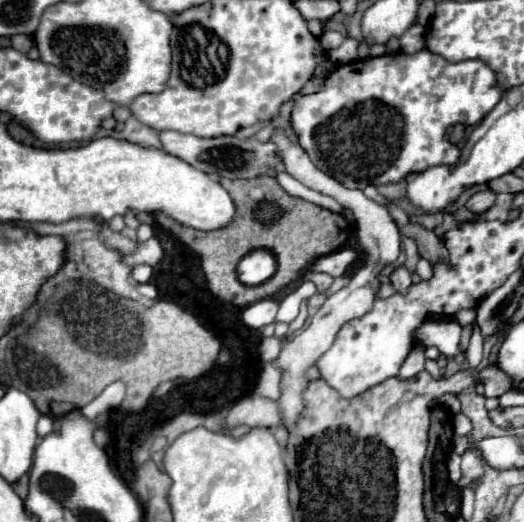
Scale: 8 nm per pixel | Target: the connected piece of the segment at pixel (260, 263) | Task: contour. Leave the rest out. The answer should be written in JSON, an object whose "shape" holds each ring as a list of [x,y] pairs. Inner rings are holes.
{"shape":[[[254,249],[238,263],[238,279],[244,285],[260,285],[276,273],[276,265],[278,263],[274,261],[274,255],[268,249]]]}

